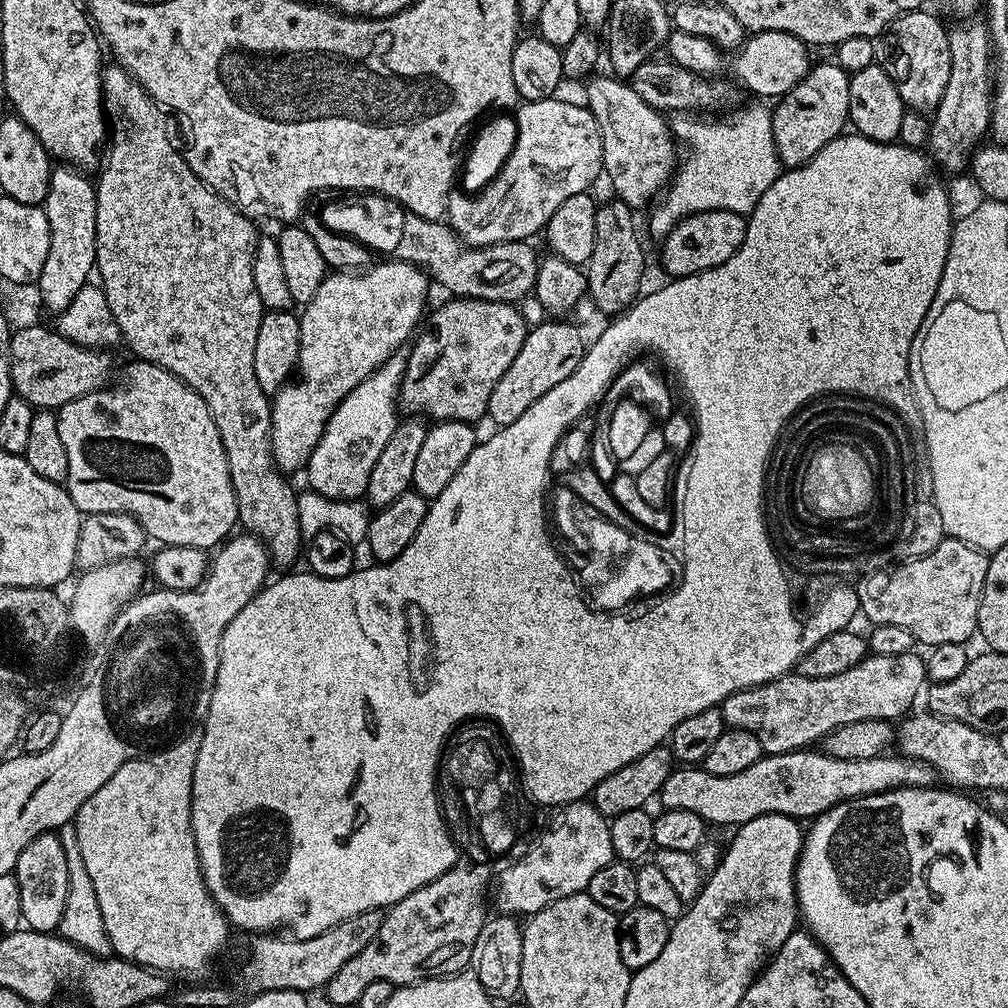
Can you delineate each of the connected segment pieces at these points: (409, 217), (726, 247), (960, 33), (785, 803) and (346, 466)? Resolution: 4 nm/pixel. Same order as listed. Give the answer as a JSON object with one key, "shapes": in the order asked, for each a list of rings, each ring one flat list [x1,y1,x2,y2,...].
{"shapes":[[[407,211,401,238,392,254,395,259,420,267,435,283,437,281,452,292,451,295,461,299,516,304,535,291,540,256,529,241,515,240,489,247,462,248,456,252,459,240,449,223,423,219]],[[696,212,674,225,667,236,663,237,664,249,660,252,660,260,669,272,667,275,672,278,698,274,714,266,722,266,722,262,726,262,726,258,730,258,742,246,747,229,748,221,739,212]],[[976,18,957,24,960,25,956,29,953,27,948,33,950,82,946,82,946,94,942,94,942,102,931,117,931,128,926,145,931,159,945,173,960,172,963,168,965,171,969,167,972,153,989,135,992,127,992,93,994,91,992,36,988,32,987,23,980,21,979,24]],[[801,750,786,754,764,755,754,766,749,766,738,774,730,774,726,778,718,778,718,774,710,774,702,766,680,766,666,778,658,797,661,809,694,810,709,825,732,824,739,826,758,818,762,814,778,814,793,818,815,818,828,812,847,800,858,796,869,796,879,792,889,792,895,788,930,788,937,783,936,771,926,762,910,760,903,754,885,754,878,758,861,758,847,760,834,758,823,750]],[[403,355,390,357,374,374,370,374,334,410,326,422,318,446,310,454,306,465,307,487,313,492,335,500,358,500,365,495,370,472,377,464,390,434,398,423,400,383,404,377,406,360]]]}

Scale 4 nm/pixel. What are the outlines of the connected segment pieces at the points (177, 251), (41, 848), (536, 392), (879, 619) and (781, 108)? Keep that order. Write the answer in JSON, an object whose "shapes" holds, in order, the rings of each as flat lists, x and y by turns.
{"shapes":[[[109,63,102,72,102,86,104,87,104,111,109,117,116,119,116,124,120,127,120,133,116,136,116,141,111,144,106,152,106,159,99,169,100,180,95,181,96,185,96,267,95,271,100,272,98,284,106,296,110,311,117,320,120,327,120,335,123,343,128,343,128,348,133,353,133,357,141,360,148,360,151,364,157,364,166,369,170,374,174,374,182,383,189,384,206,402,210,414,214,418,214,426,218,426,218,434,222,438,222,446,226,450,226,462,229,467,231,485,234,486,235,504,238,506,237,521,247,533,259,537,266,544,271,563,280,570,291,569,292,565,301,557,304,548,304,537,301,534,301,526,298,523,298,508,296,490,292,490,287,482,289,480,273,462,272,445,270,437,272,434,272,406,270,398,258,386,258,378,254,378,254,342,258,342,258,326,262,322,266,309,258,298,258,290,254,286,254,250,258,239,258,231,251,219,240,212,235,204,229,204,218,193,210,188,201,187,200,208,176,208,172,200,164,204,164,192,172,192,176,188,176,168,183,169,186,164,185,157,178,149,173,148,172,140,168,137,168,132,164,129,164,120,160,117,161,109,157,107,151,96,139,82,135,80,119,64]],[[43,832,22,854,18,854,14,874,18,878,18,890,22,897,22,921,31,931,55,933,62,922,62,910,66,910,66,894,70,890,70,870,66,866,66,850,56,832]],[[552,318,543,324,537,324,529,331,528,337,522,342,522,350,518,350,518,358,510,362,506,374,498,378,498,386,490,393,490,406,487,419,493,420,496,426,513,424,542,394,554,390,558,382,566,382,570,374,574,374,578,362,582,362,586,339,572,324,564,324,563,319]],[[945,538,938,542,938,546,936,546,934,550,931,550,930,553,917,555,916,558,917,560,905,559,903,562,897,563,891,570,877,570,875,572,869,572,863,578,855,581,854,587,858,594,858,602,860,603,860,612,862,613,862,616,865,616,865,618,870,622,869,625,872,626,884,624,886,626,902,627,902,629,908,630,910,634,913,635,916,642,919,642,920,644,928,644,927,646,935,646,938,644,967,645,969,643,968,639,970,639,971,636,975,637,978,632,976,627,976,623,978,622,978,606,980,605,980,599,982,598,982,586,986,582,988,556,981,552,980,549,970,546,966,542]],[[832,62,832,64,813,63,811,67,809,67,808,73,802,78,802,82,795,84,785,96,779,97,772,108,774,146,778,150,778,158,780,159,781,165,783,165,785,169,789,169,797,168,806,162,810,162,810,158,814,158,814,154,818,154,818,150,822,150,822,146,826,146,835,136,841,135,841,133,849,127,849,110,849,73,845,72,839,63,836,62]]]}

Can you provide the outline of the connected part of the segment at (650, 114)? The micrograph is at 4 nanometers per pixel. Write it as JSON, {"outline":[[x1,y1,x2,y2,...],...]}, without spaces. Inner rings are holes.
{"outline":[[612,74,600,75,593,75,583,87,585,86,584,92,588,95,586,106,596,116,602,134,603,169,610,174,616,198,628,204,633,210,644,207,647,209,668,187,678,167,677,141,672,135,669,121,656,109,651,108,646,102,642,102,642,98,638,98,638,94,632,88,631,83]]}

